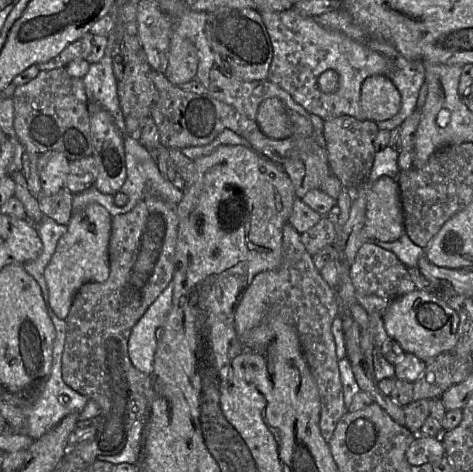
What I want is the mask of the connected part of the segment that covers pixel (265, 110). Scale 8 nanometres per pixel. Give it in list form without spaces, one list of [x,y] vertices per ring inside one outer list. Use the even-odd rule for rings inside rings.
[[[268,98],[259,105],[256,121],[259,129],[271,139],[282,140],[293,135],[287,109],[278,98]]]

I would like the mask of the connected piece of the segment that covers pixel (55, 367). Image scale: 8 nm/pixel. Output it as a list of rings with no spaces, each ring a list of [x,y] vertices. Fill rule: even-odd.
[[[49,304],[47,307],[47,312],[56,330],[56,338],[53,344],[53,361],[52,361],[52,368],[51,368],[50,375],[48,379],[46,380],[46,382],[43,384],[43,386],[33,395],[29,405],[26,408],[24,408],[24,417],[25,417],[24,429],[22,431],[15,431],[8,427],[8,430],[7,430],[7,431],[13,431],[13,432],[24,432],[27,435],[29,435],[31,439],[33,440],[38,440],[39,438],[41,438],[51,428],[57,425],[65,416],[71,413],[80,414],[89,400],[86,396],[78,393],[77,391],[72,389],[70,386],[68,386],[62,378],[62,354],[64,351],[64,344],[65,344],[65,338],[66,338],[66,321],[64,319],[58,318],[53,312],[53,310],[51,309]]]

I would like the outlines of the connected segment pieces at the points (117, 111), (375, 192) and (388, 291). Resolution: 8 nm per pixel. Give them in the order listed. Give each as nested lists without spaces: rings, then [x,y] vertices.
[[[109,53],[100,62],[90,64],[90,68],[83,78],[83,83],[89,103],[99,104],[107,110],[125,137],[127,135],[126,124],[119,102],[115,75]]]
[[[382,176],[365,186],[367,188],[367,203],[364,228],[369,230],[376,240],[396,241],[405,232],[397,181]]]
[[[372,243],[361,245],[349,267],[349,276],[357,294],[375,295],[388,303],[416,289],[405,264],[393,252]]]

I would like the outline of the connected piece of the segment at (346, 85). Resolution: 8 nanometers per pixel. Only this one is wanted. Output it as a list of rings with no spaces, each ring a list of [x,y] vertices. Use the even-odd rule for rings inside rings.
[[[292,8],[275,12],[260,12],[269,33],[273,58],[268,72],[268,80],[287,91],[309,115],[316,115],[323,120],[350,115],[364,120],[360,107],[361,87],[364,80],[373,75],[385,75],[389,72],[389,61],[379,52],[373,51],[365,44],[357,42],[341,33],[321,26],[313,17],[297,13]],[[326,70],[334,70],[339,75],[338,88],[333,93],[323,93],[317,86],[318,77]]]

